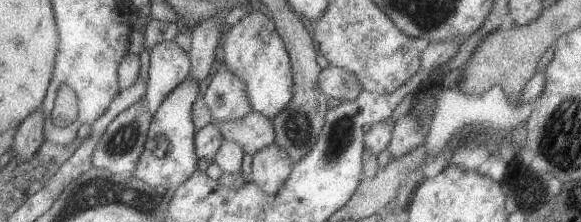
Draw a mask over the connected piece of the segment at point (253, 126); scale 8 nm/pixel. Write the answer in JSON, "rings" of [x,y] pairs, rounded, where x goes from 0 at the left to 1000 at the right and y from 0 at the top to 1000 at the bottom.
{"rings":[[[434,500],[404,550],[365,550],[380,586],[382,622],[408,640],[422,689],[432,703],[473,644],[468,536],[458,532],[453,514]]]}

